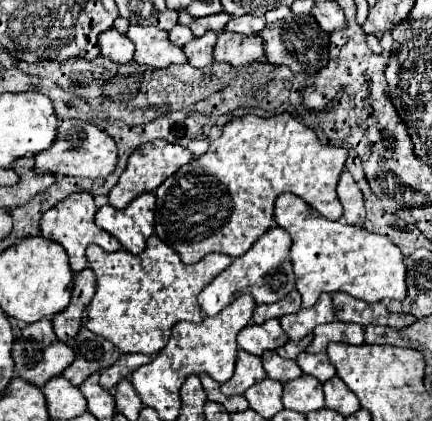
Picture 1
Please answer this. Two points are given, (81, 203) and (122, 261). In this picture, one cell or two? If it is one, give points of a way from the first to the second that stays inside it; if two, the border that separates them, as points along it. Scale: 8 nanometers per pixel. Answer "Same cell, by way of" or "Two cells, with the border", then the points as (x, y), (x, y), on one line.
Two cells, with the border (88, 266), (86, 250), (90, 244), (98, 245), (99, 247), (102, 247), (105, 251), (108, 252), (120, 251), (122, 248)

